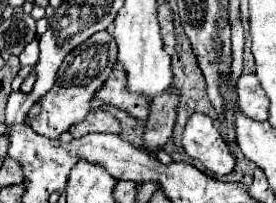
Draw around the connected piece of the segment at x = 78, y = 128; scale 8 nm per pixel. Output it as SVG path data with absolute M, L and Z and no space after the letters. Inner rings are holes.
M104 109L90 111L84 121L70 127L70 135L74 139L80 139L80 137L84 137L88 133L114 133L114 135L120 135L120 131L122 131L120 121L116 117L112 117Z

